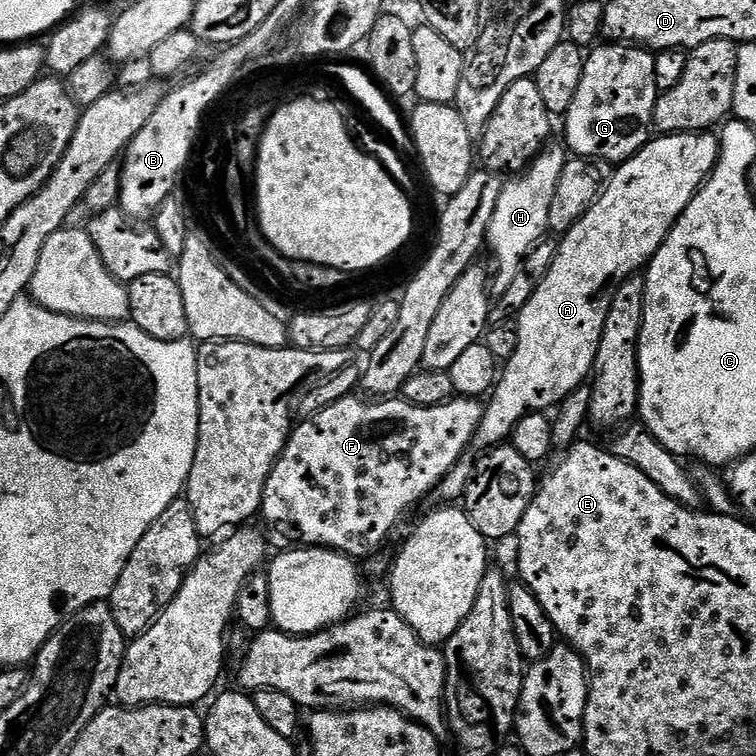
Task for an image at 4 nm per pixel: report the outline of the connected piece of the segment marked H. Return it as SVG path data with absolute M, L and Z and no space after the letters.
M545 147L523 172L505 179L502 194L498 194L498 206L494 206L494 218L490 218L486 241L487 251L492 251L492 256L496 259L496 272L494 268L490 276L490 292L493 297L506 294L525 258L545 239L549 231L550 202L554 198L558 178L562 178L566 159L563 147L552 147Z

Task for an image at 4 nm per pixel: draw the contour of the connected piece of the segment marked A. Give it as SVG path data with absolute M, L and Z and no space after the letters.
M711 131L707 132L674 132L671 134L660 134L655 138L649 139L643 148L637 150L632 157L625 160L613 171L612 177L608 179L608 184L604 188L604 192L594 202L594 206L590 206L590 210L584 215L579 222L573 226L569 232L563 233L559 237L556 245L556 257L550 266L550 270L546 274L546 278L542 278L542 282L534 290L534 294L530 298L530 302L526 302L526 306L521 310L520 315L516 317L514 323L518 330L518 350L514 350L514 354L503 365L502 371L499 373L496 386L492 389L484 404L484 414L482 422L476 431L475 447L480 450L487 450L497 444L503 444L511 437L514 426L518 426L518 422L522 422L522 418L528 412L543 412L555 409L567 396L575 390L580 384L585 383L593 375L596 367L596 355L598 354L598 342L602 338L602 326L606 326L606 314L610 314L610 302L614 298L614 294L618 290L620 283L626 278L637 275L651 260L662 246L662 242L670 234L670 230L678 222L678 218L686 210L686 206L694 198L696 191L703 186L709 174L714 170L716 159L720 153L720 141Z

